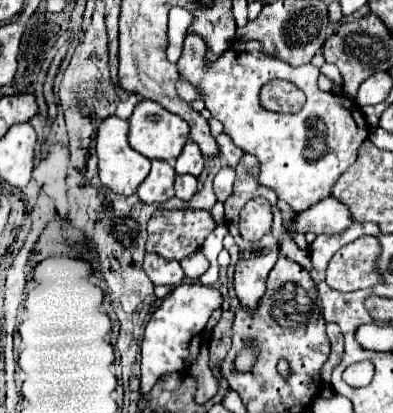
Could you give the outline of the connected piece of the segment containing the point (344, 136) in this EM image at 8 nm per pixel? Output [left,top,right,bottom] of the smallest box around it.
[178,35,370,212]

